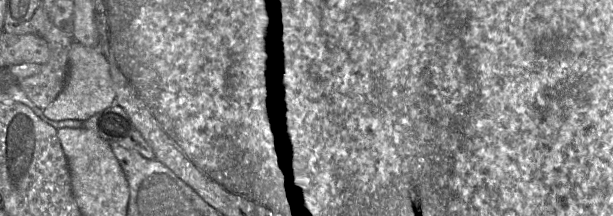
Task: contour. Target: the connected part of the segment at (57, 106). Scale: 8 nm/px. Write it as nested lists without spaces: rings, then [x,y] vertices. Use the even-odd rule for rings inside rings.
[[[73,44],[68,53],[68,72],[63,90],[43,110],[42,120],[82,122],[111,106],[111,92],[106,79],[105,60],[95,49]]]

